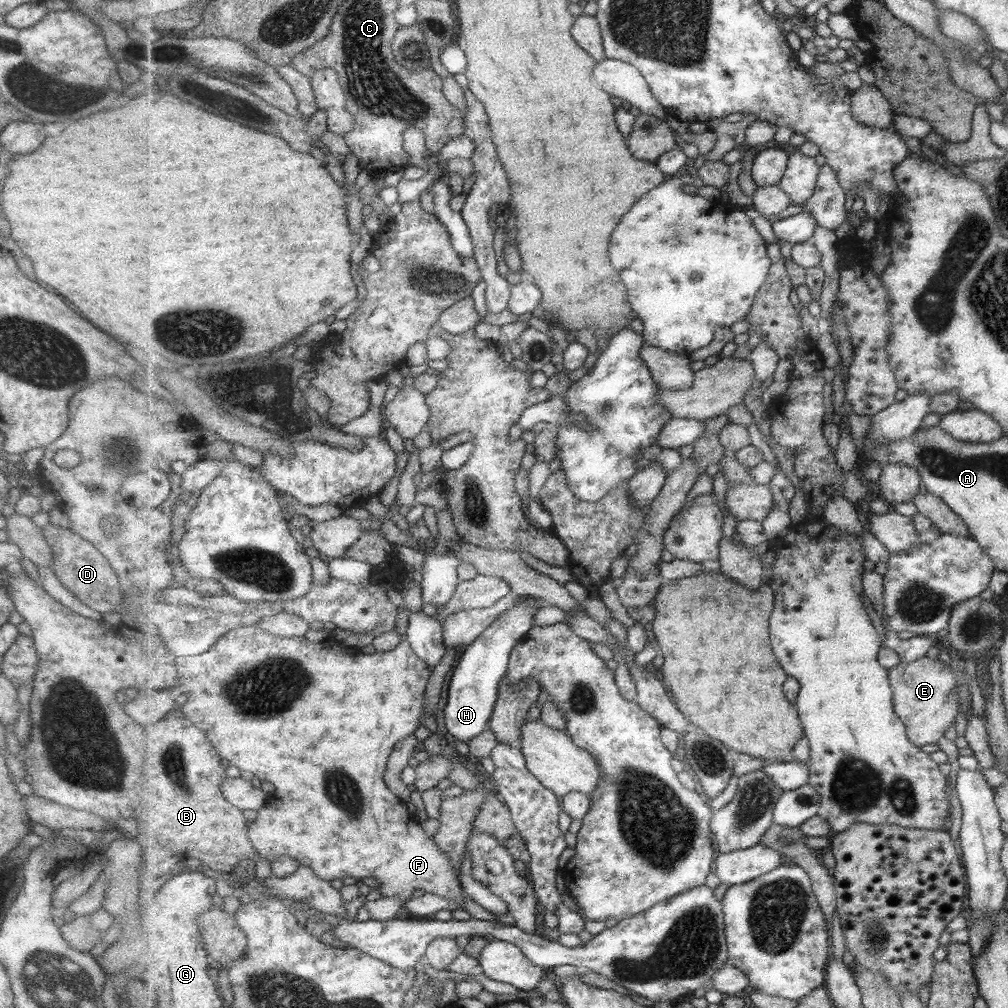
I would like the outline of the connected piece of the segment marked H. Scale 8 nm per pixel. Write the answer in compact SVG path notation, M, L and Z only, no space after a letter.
M524 596L520 604L506 612L459 656L444 708L446 729L451 740L469 744L473 738L480 736L490 726L491 716L499 700L501 682L508 674L513 647L534 629L533 619L538 609L535 599L537 598L533 596L533 603L531 603L531 596Z

